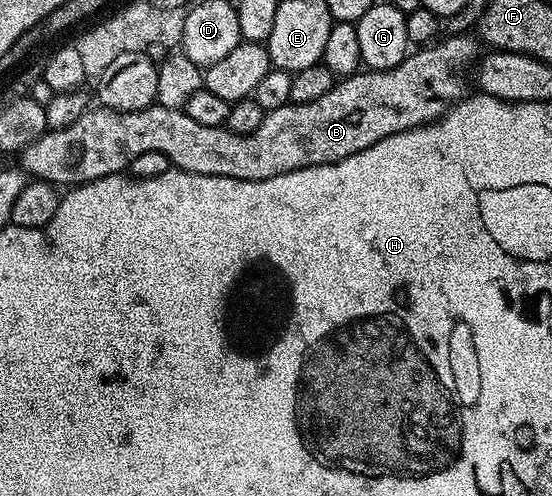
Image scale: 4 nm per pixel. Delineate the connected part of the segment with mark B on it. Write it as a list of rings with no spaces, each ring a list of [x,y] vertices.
[[[472,35],[445,36],[427,47],[409,52],[404,61],[398,63],[398,67],[357,71],[351,77],[337,80],[333,88],[326,91],[326,95],[314,102],[289,103],[286,107],[278,107],[278,111],[265,113],[262,123],[258,123],[258,131],[246,135],[238,135],[223,125],[206,127],[198,123],[198,119],[190,119],[183,108],[171,109],[154,104],[149,109],[127,113],[92,107],[70,127],[49,129],[42,134],[19,154],[18,161],[27,174],[49,181],[57,187],[75,187],[85,181],[108,177],[111,173],[124,173],[132,166],[134,159],[138,159],[138,155],[146,155],[146,151],[162,151],[162,155],[170,158],[173,166],[182,171],[247,181],[270,179],[274,175],[315,165],[333,165],[370,147],[375,141],[407,129],[416,129],[420,125],[431,125],[440,120],[456,102],[463,101],[466,96],[464,68],[468,64],[469,68],[477,60],[476,45],[477,38]]]

